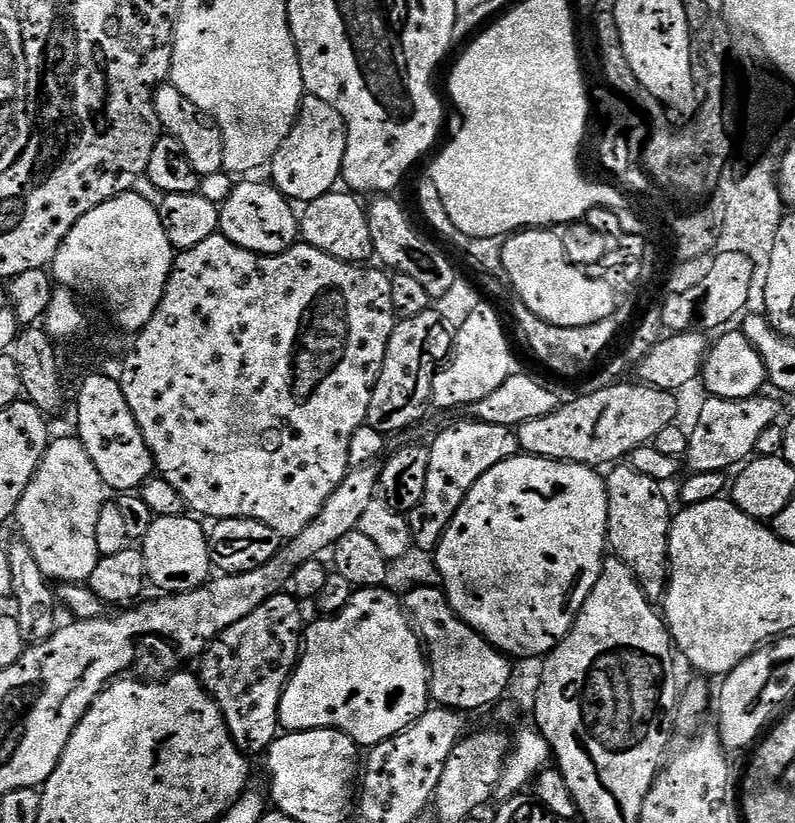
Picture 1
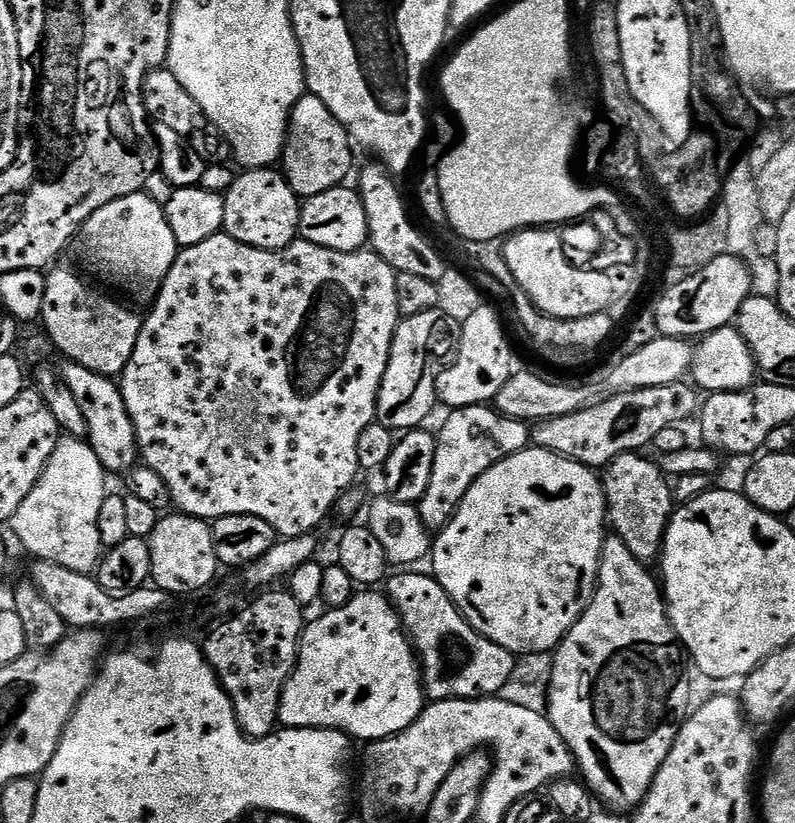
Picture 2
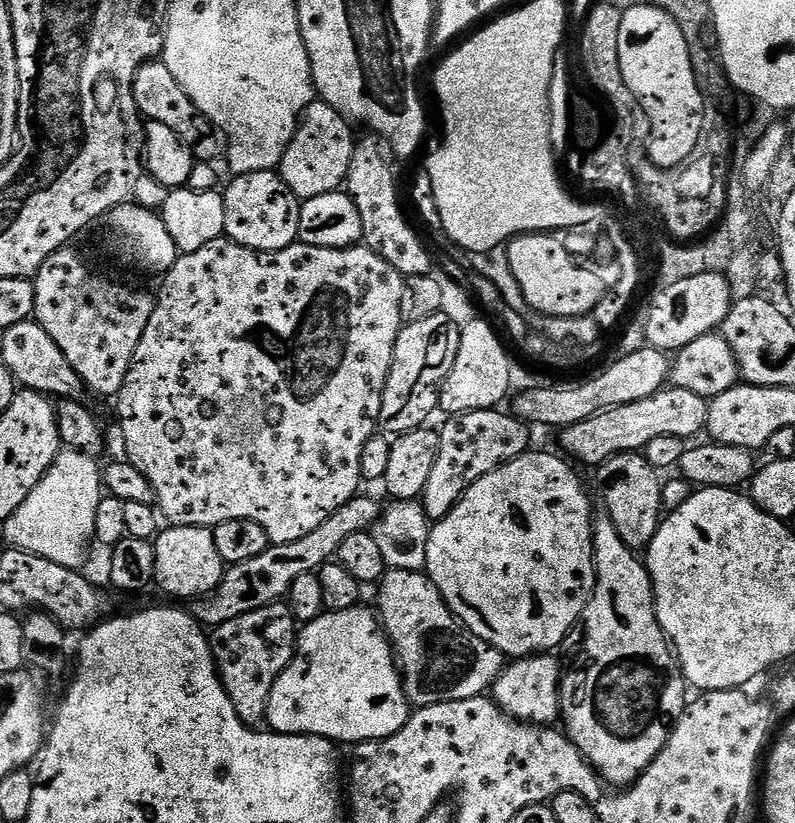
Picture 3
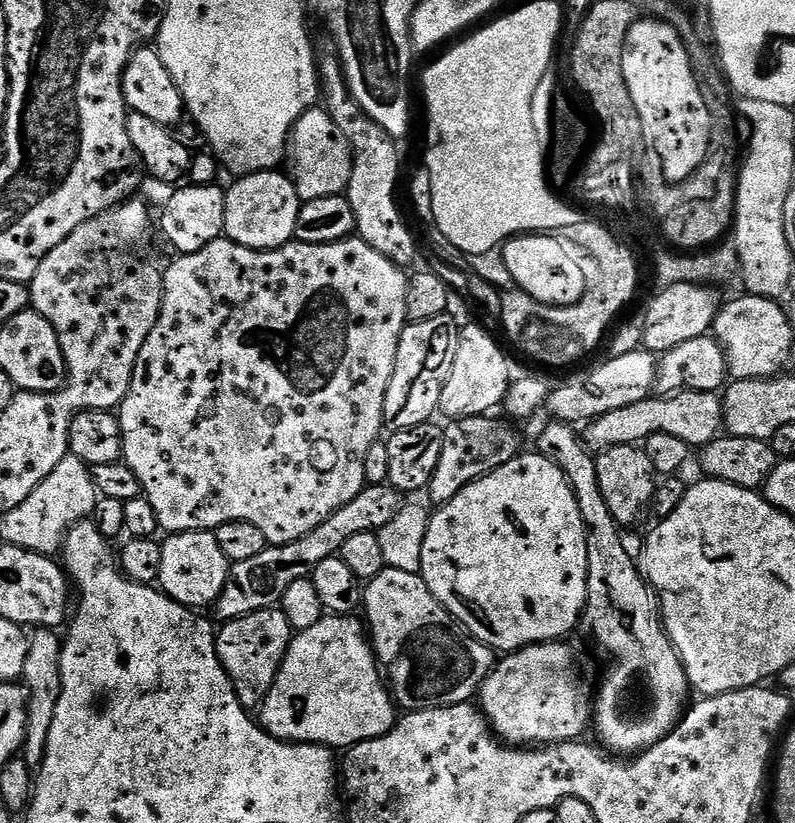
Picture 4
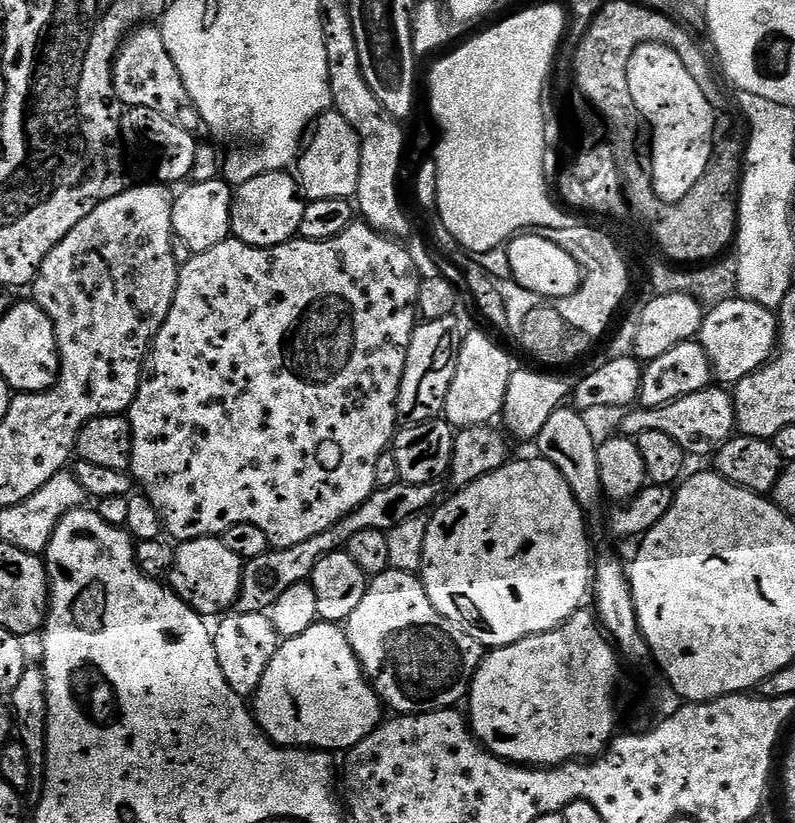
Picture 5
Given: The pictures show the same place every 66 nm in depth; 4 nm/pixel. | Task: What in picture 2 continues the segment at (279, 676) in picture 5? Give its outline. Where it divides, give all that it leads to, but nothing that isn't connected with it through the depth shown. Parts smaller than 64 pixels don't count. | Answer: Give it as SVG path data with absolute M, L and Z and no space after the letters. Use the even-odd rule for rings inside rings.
M360 590L353 596L346 606L333 608L325 611L325 616L320 616L316 621L309 623L300 636L300 654L296 658L296 668L292 671L292 677L286 682L284 693L280 699L280 718L279 723L284 728L332 728L336 732L345 732L353 741L371 742L373 740L384 740L387 736L398 734L406 730L420 717L421 712L426 707L426 697L424 695L424 686L422 683L422 673L418 663L418 657L409 641L408 633L404 631L403 624L400 623L400 615L392 607L392 601L387 595L380 596L376 590Z

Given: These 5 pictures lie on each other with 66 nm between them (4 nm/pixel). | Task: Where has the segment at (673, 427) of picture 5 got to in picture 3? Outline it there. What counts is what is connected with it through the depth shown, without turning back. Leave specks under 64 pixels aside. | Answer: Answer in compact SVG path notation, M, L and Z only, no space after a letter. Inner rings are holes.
M665 386L660 391L655 392L650 398L642 398L642 402L630 402L626 406L614 406L604 412L599 412L590 418L586 418L582 422L572 424L569 428L563 429L559 436L561 446L569 452L567 455L573 461L581 460L584 464L599 466L612 456L617 456L623 452L640 452L650 442L650 438L658 438L662 434L691 438L691 436L698 435L699 432L703 433L707 427L708 400L705 397L694 394L690 390Z

